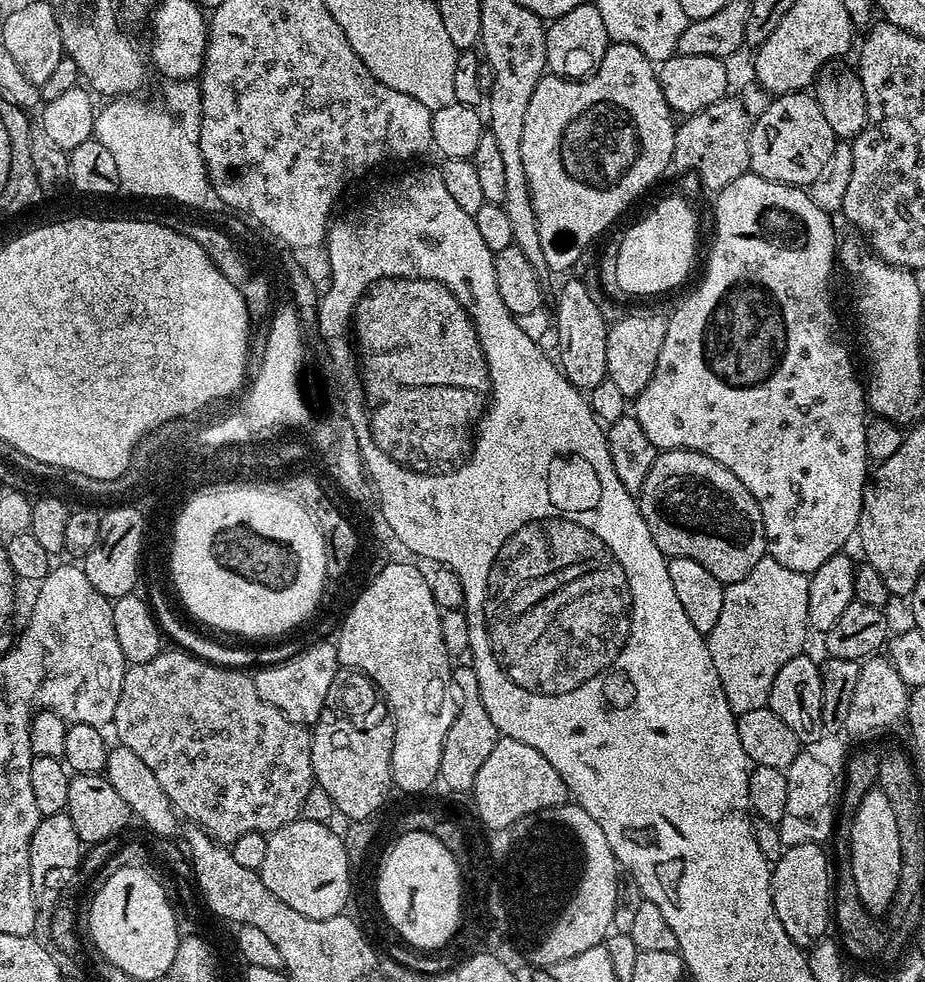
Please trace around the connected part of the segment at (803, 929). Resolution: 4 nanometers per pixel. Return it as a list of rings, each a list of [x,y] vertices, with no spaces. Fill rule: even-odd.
[[[789,844],[771,865],[771,870],[778,922],[782,922],[786,934],[790,934],[798,947],[807,950],[825,937],[824,931],[834,920],[834,876],[830,871],[829,853],[818,844]]]

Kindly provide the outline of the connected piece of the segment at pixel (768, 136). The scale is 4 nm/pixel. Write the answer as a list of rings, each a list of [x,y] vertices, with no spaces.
[[[807,91],[788,92],[769,100],[772,101],[761,110],[760,117],[757,115],[752,121],[749,169],[770,182],[812,184],[838,143],[834,130],[830,130],[830,122],[826,122],[826,114],[822,114],[822,106]]]

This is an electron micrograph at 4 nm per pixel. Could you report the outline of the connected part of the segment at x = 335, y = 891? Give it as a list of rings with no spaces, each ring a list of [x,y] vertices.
[[[297,818],[288,824],[283,824],[267,837],[268,845],[264,848],[264,857],[258,863],[258,871],[262,882],[290,910],[298,910],[306,918],[315,920],[325,920],[341,915],[348,904],[348,895],[352,892],[352,873],[353,869],[348,863],[347,852],[344,849],[344,842],[341,833],[331,832],[327,823],[318,820],[306,820]]]

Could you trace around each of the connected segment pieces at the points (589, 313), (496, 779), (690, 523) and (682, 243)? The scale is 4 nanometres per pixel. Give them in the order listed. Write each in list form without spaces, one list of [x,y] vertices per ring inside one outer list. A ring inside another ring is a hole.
[[[568,280],[560,288],[554,311],[554,336],[560,347],[558,367],[575,388],[591,390],[608,375],[606,366],[606,338],[610,324],[604,321],[604,312],[592,292],[580,280]]]
[[[500,738],[494,750],[490,750],[490,758],[482,762],[482,770],[478,770],[478,778],[474,778],[470,796],[475,801],[475,815],[480,815],[481,822],[488,828],[503,830],[530,814],[557,808],[569,799],[570,793],[558,770],[554,770],[534,746]]]
[[[670,448],[661,451],[657,455],[654,466],[650,466],[650,474],[646,474],[646,482],[638,493],[638,503],[646,526],[650,526],[650,538],[654,538],[658,550],[662,550],[665,557],[694,558],[694,562],[698,562],[698,566],[710,570],[710,574],[714,574],[714,578],[718,578],[720,583],[725,586],[746,578],[746,574],[750,574],[750,570],[754,570],[754,566],[758,566],[758,562],[765,559],[768,543],[764,537],[764,519],[758,510],[758,502],[752,497],[750,490],[746,490],[746,486],[742,486],[742,482],[738,482],[738,478],[734,478],[734,474],[730,474],[730,470],[726,470],[726,466],[714,462],[714,458],[710,458],[706,454],[685,448]]]
[[[664,196],[624,232],[616,248],[618,286],[629,297],[656,296],[676,288],[696,260],[696,212],[680,196]]]

